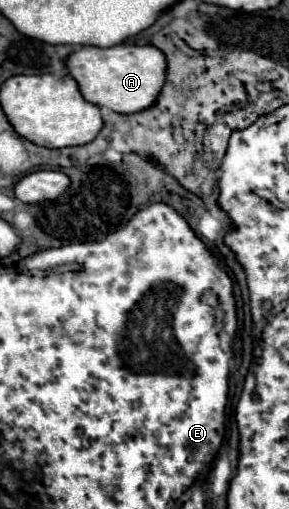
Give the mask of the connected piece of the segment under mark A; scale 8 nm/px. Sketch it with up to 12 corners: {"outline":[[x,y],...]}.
{"outline":[[152,45],[82,47],[68,71],[86,101],[150,109],[166,83]]}

